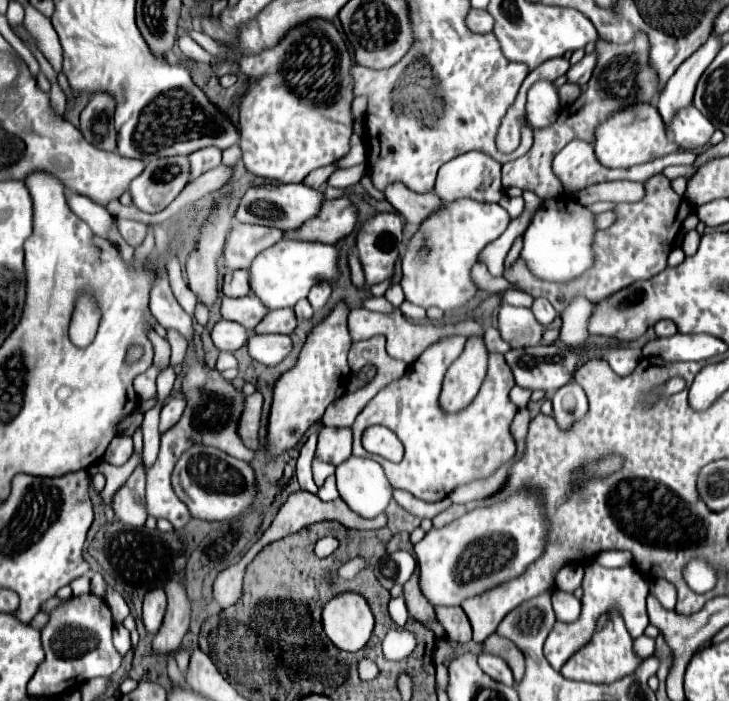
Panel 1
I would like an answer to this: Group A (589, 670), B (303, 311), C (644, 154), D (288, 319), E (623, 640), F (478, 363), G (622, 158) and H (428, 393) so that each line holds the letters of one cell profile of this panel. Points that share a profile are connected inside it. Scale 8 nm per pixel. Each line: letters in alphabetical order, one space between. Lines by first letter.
A E
B
C G
D
F
H

